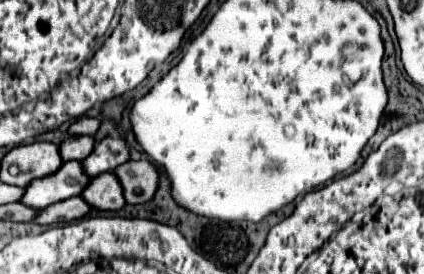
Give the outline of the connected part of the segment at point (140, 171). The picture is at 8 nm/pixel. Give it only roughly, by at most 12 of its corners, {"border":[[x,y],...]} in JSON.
{"border":[[129,160],[119,176],[127,204],[153,198],[159,174],[149,160]]}

